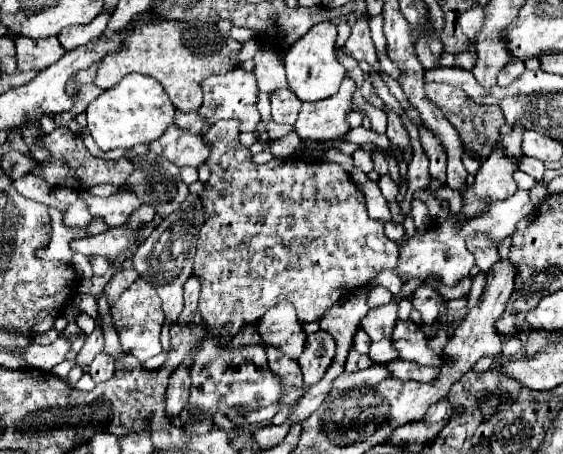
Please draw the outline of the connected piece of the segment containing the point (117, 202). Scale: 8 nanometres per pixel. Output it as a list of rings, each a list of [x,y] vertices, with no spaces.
[[[121,186],[109,198],[95,198],[91,194],[83,194],[83,200],[89,204],[89,212],[93,216],[105,218],[109,228],[129,222],[131,214],[143,204],[133,190],[127,190],[127,186]]]

